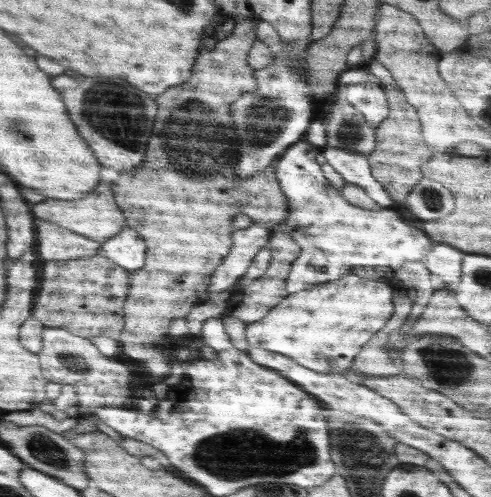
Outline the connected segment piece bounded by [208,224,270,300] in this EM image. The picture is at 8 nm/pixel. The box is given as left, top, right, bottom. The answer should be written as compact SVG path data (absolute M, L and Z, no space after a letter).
M252 224L244 230L236 230L232 234L232 248L230 254L222 260L222 264L214 270L212 280L208 284L208 300L218 296L222 290L230 288L240 274L246 272L252 258L264 248L264 242L270 238L270 230L264 230L258 224Z

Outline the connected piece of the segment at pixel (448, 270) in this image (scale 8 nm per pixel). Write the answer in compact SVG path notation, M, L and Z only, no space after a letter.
M436 242L426 256L426 268L432 274L438 274L438 278L442 278L444 282L458 282L462 276L462 256L464 252L460 252L458 248Z

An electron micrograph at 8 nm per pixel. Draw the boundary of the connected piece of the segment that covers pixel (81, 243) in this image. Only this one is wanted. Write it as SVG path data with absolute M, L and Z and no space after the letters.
M38 222L38 254L42 260L72 260L98 254L98 244L52 222Z

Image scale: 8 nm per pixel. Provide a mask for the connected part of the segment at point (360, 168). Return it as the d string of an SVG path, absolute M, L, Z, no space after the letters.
M332 147L324 150L324 156L326 156L326 162L347 184L361 186L380 206L390 208L390 204L396 204L388 191L372 176L371 168L366 162L366 155Z

